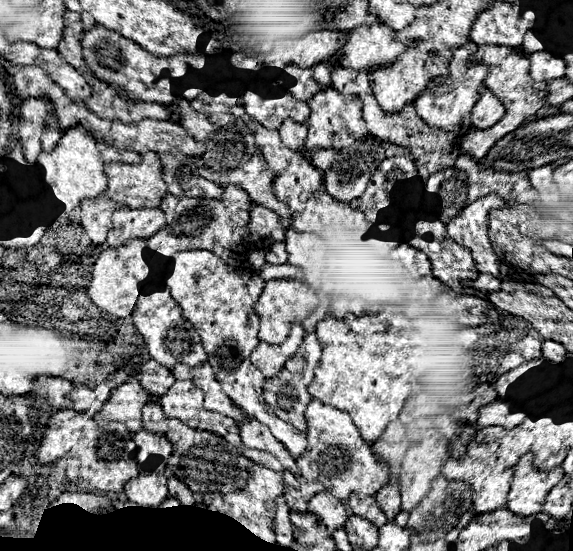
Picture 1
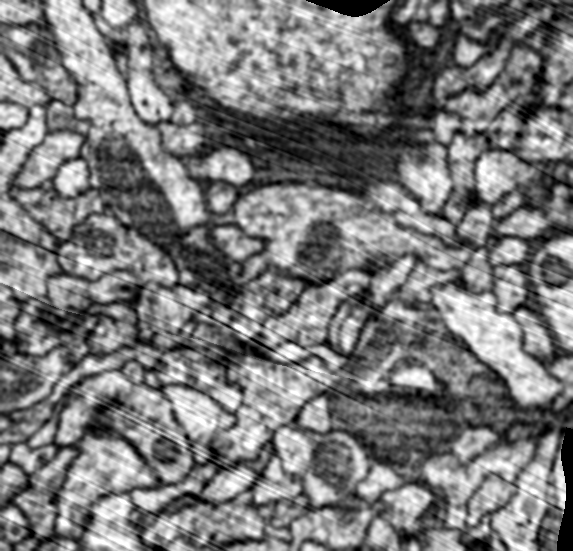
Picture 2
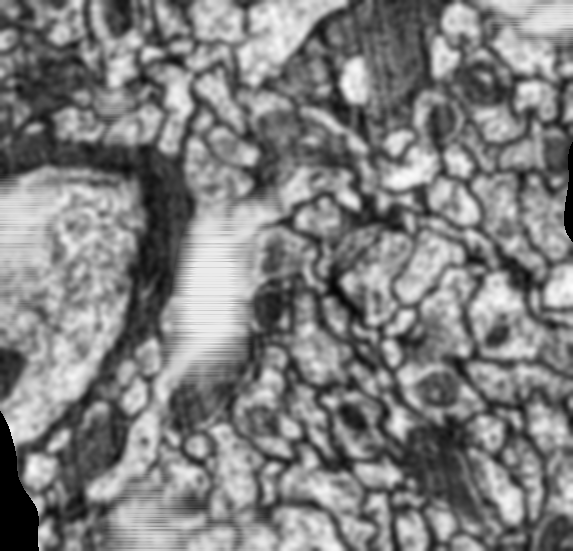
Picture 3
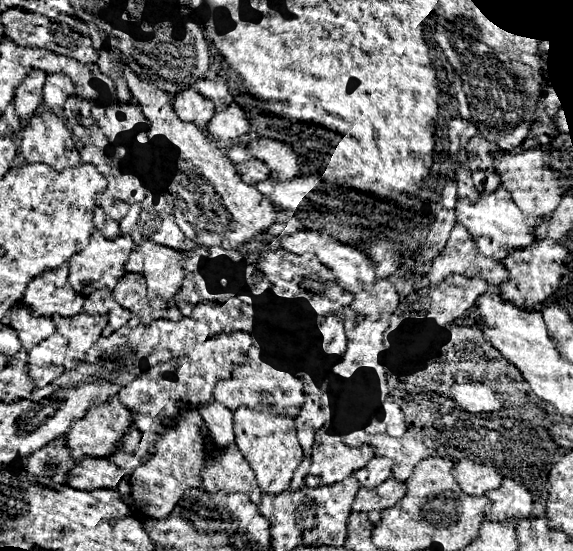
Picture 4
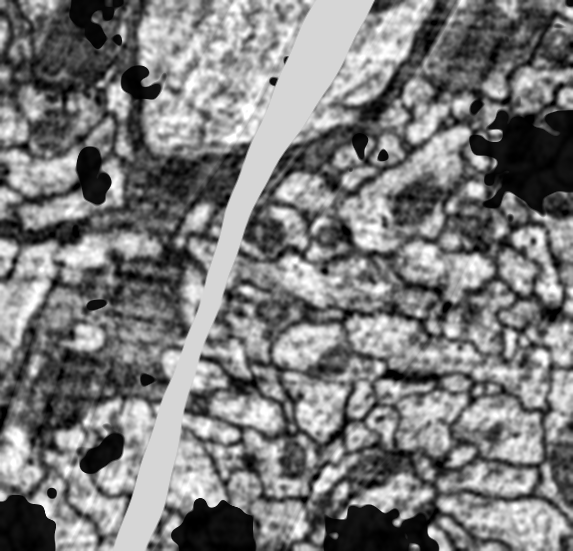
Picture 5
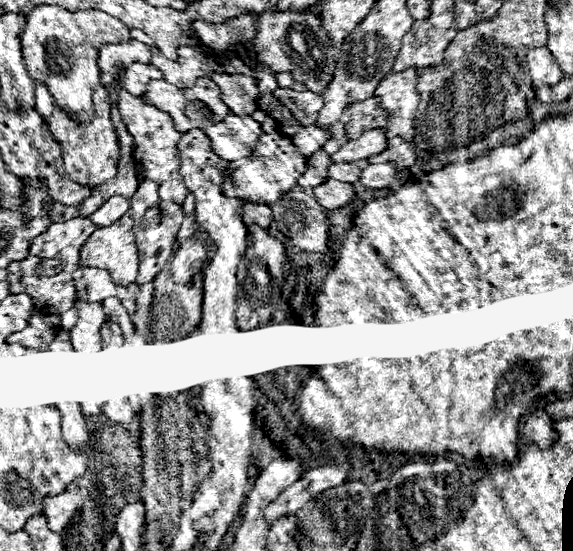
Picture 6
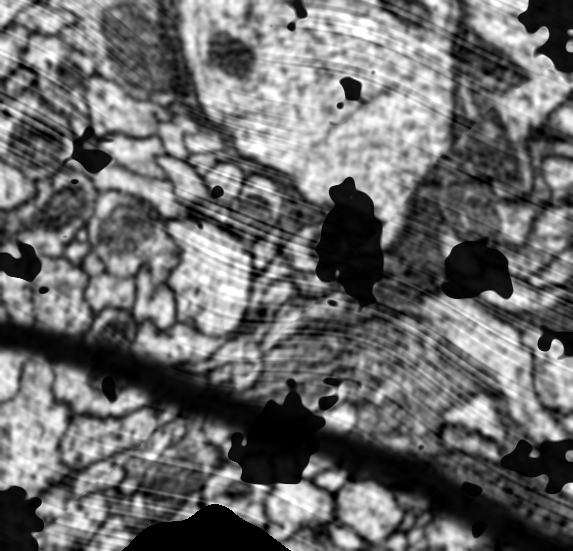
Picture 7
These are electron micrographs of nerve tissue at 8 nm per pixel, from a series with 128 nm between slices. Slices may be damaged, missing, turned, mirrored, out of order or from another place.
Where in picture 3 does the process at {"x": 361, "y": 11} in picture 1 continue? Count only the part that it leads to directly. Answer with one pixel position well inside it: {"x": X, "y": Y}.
{"x": 124, "y": 373}

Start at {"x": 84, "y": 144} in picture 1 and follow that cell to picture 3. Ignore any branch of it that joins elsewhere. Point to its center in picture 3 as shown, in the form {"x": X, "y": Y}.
{"x": 277, "y": 25}

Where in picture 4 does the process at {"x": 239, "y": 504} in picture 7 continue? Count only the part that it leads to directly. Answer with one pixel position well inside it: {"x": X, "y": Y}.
{"x": 213, "y": 541}

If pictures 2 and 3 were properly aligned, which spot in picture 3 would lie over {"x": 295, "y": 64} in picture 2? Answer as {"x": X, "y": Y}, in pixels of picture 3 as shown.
{"x": 51, "y": 280}

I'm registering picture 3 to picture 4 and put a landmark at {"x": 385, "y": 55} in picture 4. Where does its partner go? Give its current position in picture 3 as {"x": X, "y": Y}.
{"x": 89, "y": 214}

